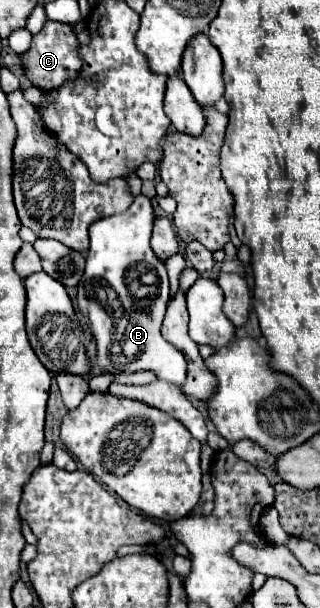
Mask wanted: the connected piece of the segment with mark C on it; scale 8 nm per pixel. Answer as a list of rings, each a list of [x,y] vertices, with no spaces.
[[[47,21],[43,29],[37,35],[33,35],[31,47],[19,57],[23,61],[25,77],[31,81],[33,87],[43,89],[43,91],[55,91],[61,87],[61,83],[77,79],[83,67],[81,53],[79,53],[79,41],[77,41],[73,27],[67,23],[59,23],[59,21]]]

